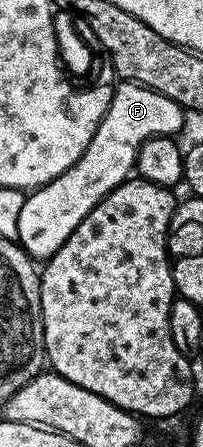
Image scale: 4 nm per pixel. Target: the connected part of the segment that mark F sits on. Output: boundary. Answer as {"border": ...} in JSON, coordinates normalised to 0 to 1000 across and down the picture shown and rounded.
{"border":[[[591,183],[547,206],[547,233],[517,253],[517,262],[488,273],[468,304],[448,322],[399,342],[399,351],[320,387],[300,387],[261,405],[241,405],[212,418],[167,421],[133,436],[123,459],[103,459],[103,485],[84,485],[84,517],[94,521],[89,546],[172,584],[227,584],[300,557],[300,548],[399,503],[399,494],[522,441],[542,427],[576,423],[601,409],[650,398],[665,380],[665,353],[685,340],[685,327],[778,302],[877,304],[877,293],[901,284],[906,242],[852,228],[833,217],[773,208],[729,195],[700,195],[690,186]]]}

